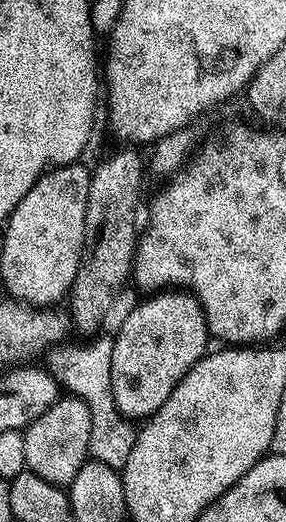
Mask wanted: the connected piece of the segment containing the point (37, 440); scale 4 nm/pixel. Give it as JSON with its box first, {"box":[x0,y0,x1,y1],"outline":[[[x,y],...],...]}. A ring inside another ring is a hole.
{"box":[22,395,89,487],"outline":[[[74,395],[60,396],[30,425],[22,430],[25,447],[25,465],[41,479],[53,485],[69,487],[77,479],[77,471],[89,459],[89,407]]]}

